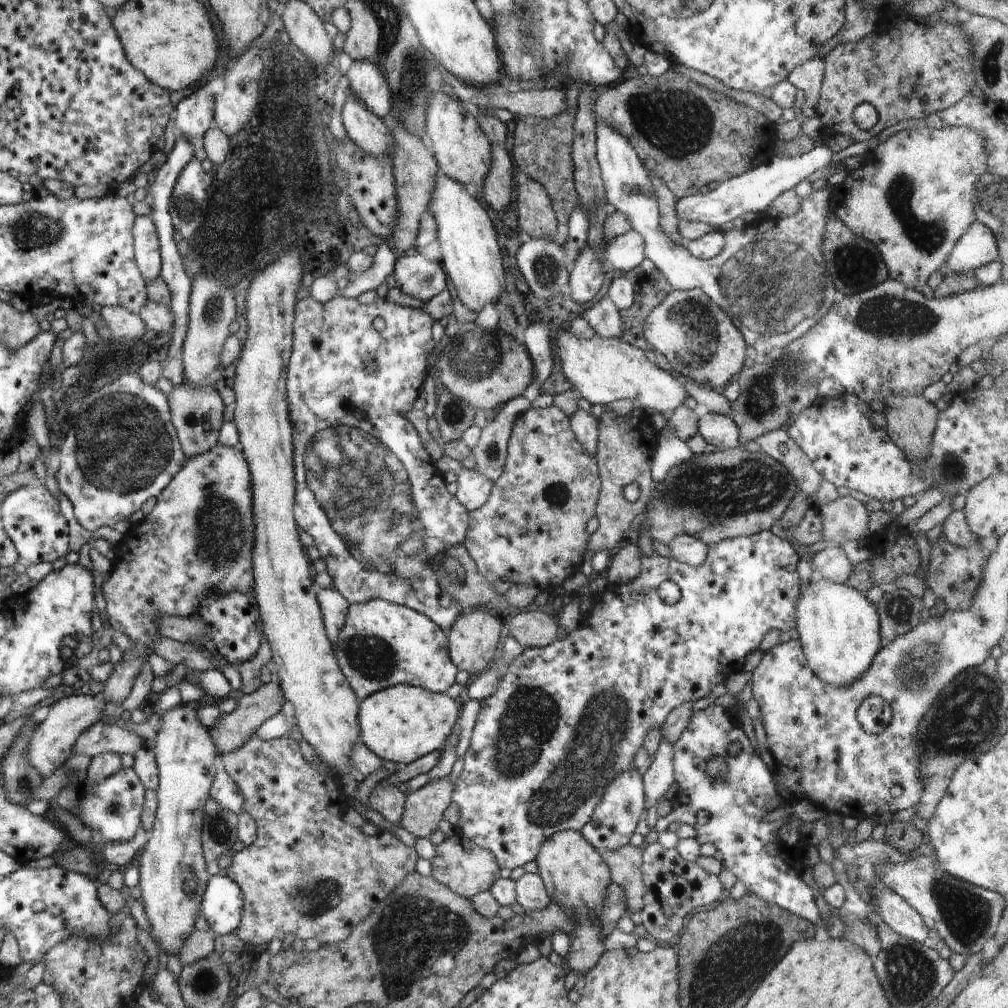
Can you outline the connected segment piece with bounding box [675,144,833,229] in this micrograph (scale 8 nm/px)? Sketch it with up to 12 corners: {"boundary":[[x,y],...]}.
{"boundary":[[823,144],[775,155],[708,194],[677,199],[682,220],[718,229],[766,213],[780,194],[830,166]]}

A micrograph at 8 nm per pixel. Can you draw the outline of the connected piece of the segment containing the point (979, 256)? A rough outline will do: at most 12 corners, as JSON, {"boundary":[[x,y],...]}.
{"boundary":[[977,220],[945,263],[953,273],[998,259],[994,233]]}

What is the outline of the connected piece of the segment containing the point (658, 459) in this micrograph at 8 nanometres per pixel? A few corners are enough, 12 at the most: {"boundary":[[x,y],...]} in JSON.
{"boundary":[[659,432],[651,475],[659,485],[672,467],[691,459],[685,441]]}

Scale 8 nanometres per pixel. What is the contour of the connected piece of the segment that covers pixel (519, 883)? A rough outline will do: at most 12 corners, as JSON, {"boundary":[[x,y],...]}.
{"boundary":[[538,873],[515,882],[517,902],[526,911],[546,908],[551,898]]}

